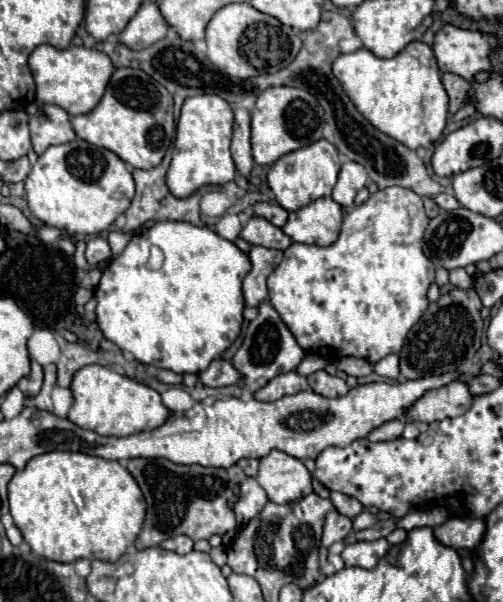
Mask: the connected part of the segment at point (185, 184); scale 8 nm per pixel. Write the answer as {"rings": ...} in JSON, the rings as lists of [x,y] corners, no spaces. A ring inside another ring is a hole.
{"rings":[[[193,96],[181,106],[176,124],[175,150],[167,172],[167,184],[177,196],[189,196],[205,184],[225,184],[235,178],[235,164],[229,152],[233,134],[233,108],[221,96]]]}

